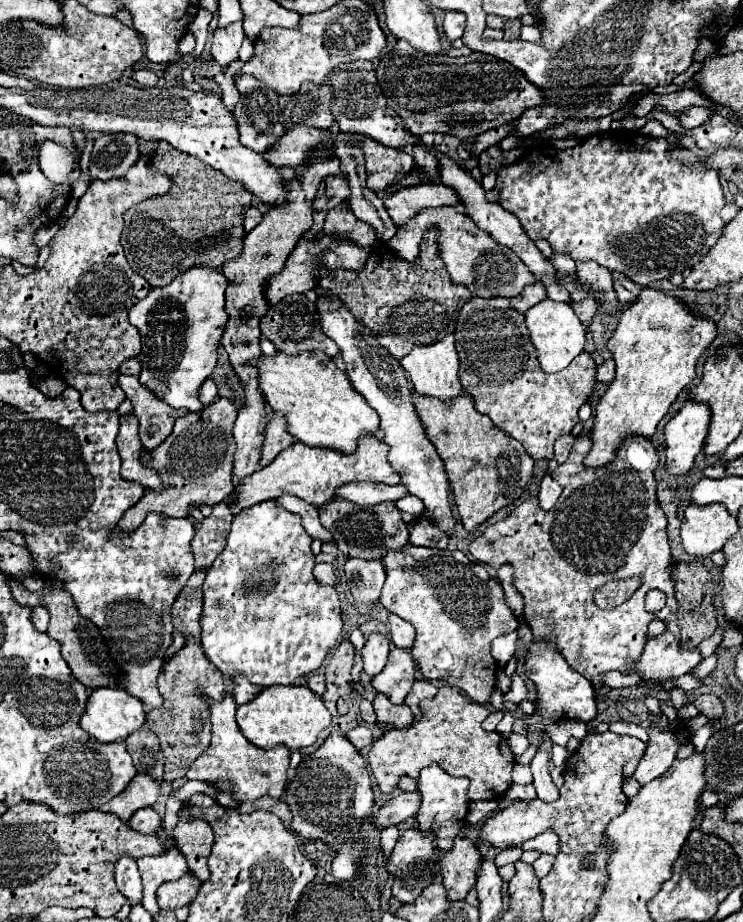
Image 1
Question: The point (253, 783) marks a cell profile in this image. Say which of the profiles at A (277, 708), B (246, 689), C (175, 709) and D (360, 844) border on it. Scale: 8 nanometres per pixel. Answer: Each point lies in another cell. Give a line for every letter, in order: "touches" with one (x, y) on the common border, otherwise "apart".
A: touches (251, 741)
B: touches (233, 698)
C: touches (209, 724)
D: touches (287, 782)

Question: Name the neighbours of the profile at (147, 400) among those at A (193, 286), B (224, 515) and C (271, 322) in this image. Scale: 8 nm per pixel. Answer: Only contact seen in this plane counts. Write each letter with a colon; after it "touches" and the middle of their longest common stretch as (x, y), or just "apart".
A: touches (159, 397)
B: apart
C: apart

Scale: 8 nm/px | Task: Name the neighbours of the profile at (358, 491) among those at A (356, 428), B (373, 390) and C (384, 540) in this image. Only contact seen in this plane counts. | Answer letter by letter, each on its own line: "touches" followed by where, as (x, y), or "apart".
A: apart
B: touches (406, 486)
C: touches (364, 505)

